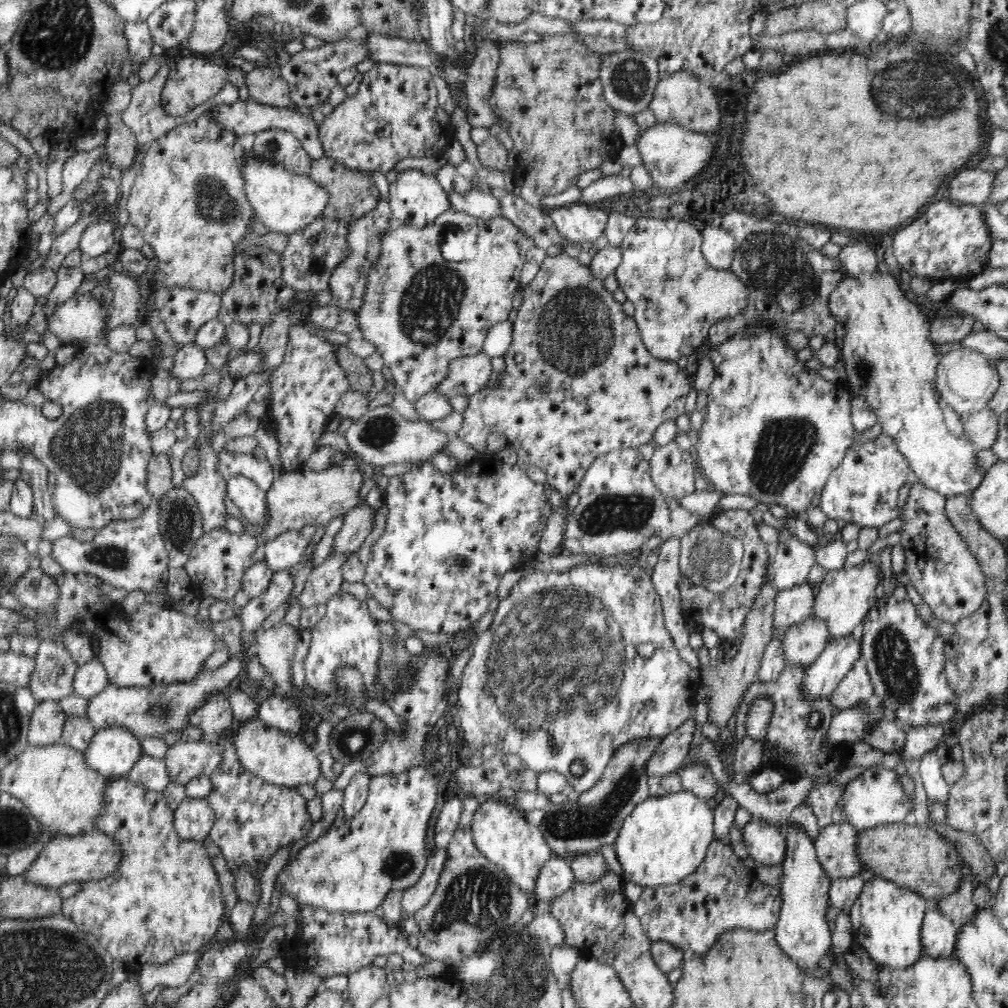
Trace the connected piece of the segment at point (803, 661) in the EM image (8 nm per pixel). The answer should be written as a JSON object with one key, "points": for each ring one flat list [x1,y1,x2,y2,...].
{"points":[[810,616,800,624,788,627,779,636,784,664,806,668,820,656,829,643,830,631,826,621]]}

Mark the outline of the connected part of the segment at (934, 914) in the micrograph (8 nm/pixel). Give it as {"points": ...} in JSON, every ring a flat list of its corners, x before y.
{"points":[[937,908,925,913,921,942,924,955,934,958,950,958,954,955,959,928]]}

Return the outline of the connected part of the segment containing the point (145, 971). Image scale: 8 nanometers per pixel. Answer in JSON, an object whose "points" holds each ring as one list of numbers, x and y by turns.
{"points":[[199,950,180,954,166,964,143,964,136,972,139,976,140,991,149,992,154,986,163,984,174,988,182,986,194,972,196,963,202,958]]}

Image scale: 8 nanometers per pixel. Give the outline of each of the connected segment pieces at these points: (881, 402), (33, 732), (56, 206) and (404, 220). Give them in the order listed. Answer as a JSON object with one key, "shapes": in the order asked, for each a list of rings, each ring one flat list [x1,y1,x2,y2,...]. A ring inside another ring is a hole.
{"shapes":[[[852,241,841,248,838,259,840,259,842,265,844,265,844,278,842,278,841,282,838,282,838,288,830,294,830,298,828,298,828,309,830,309,830,313,834,315,836,322,843,324,844,328,847,330,843,338,842,348,840,348,840,359,843,360,843,367,847,373,844,382,847,386,853,386,859,393,858,396,862,396,866,399,866,402,870,404,870,408,872,408,874,413,878,416,878,423,882,425,883,433,894,439,896,447,898,447,898,450,906,457,908,465,910,465,910,471,916,480,924,484,924,486,935,490,938,494,941,494,945,500,948,499,948,496,972,493,972,490,978,488,980,482,984,481,985,471,980,468,980,466,977,466,976,453,978,450,976,450,974,444,967,438,966,432,964,431,964,417,956,414,948,404,945,404,938,393,938,389,936,389,936,370,942,354,936,344,930,339,930,322,920,309,918,309,915,300,904,293,904,288,900,287,894,277,888,278,878,271,878,260,876,259,876,253,874,253,874,248,872,248,872,246,868,246,860,241]],[[39,701,30,716,28,742,34,746,48,746,60,742,64,722,69,718,58,701]],[[105,146,96,147,90,151,74,152,63,164,62,180,63,187,53,202,48,206,47,213,55,217,68,202,72,200,74,190,84,182,95,160,104,159]],[[406,169,389,184,389,206,392,217,401,220,401,224,422,228,428,226,444,212,451,210,448,192,442,188,434,174,425,174,417,169]]]}

